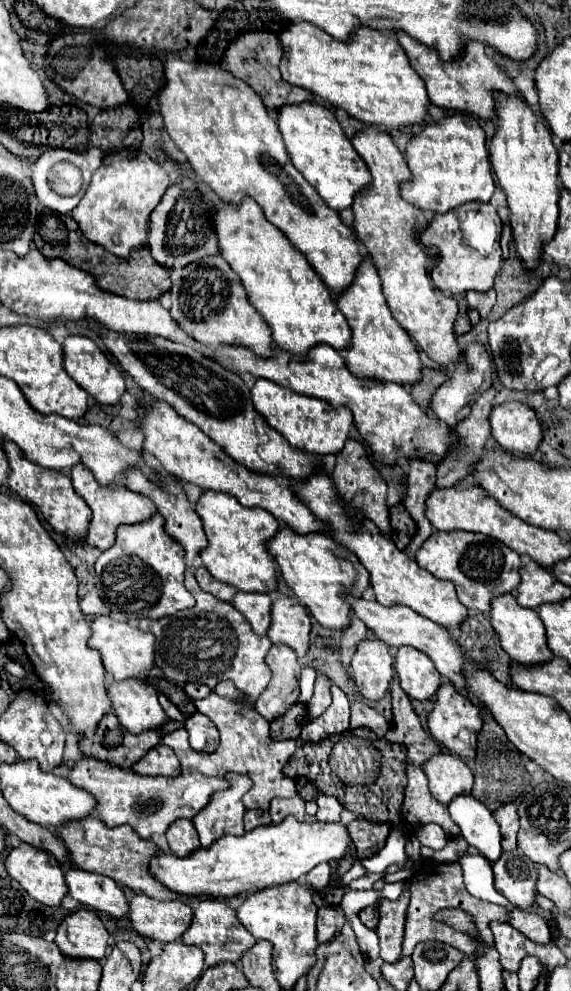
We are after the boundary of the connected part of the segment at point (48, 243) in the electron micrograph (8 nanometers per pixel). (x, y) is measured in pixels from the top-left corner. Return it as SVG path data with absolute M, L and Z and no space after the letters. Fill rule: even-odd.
M48 214L42 218L38 232L34 234L36 248L48 256L48 258L62 258L68 264L74 264L76 268L82 268L84 272L90 272L98 284L98 288L126 296L132 300L156 300L164 292L170 290L170 270L162 268L160 264L154 264L154 258L150 256L150 250L146 246L140 246L138 250L130 252L128 260L118 258L114 254L104 252L104 248L88 242L82 234L70 234L64 220L58 214Z

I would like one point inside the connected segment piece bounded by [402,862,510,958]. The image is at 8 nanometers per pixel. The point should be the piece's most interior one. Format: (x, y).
(439, 886)

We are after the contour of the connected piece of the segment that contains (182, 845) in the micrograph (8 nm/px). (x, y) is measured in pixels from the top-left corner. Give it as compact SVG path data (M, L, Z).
M176 820L168 830L166 830L166 838L168 838L168 846L170 850L184 858L190 856L194 850L200 848L200 840L198 840L198 832L192 824L192 820Z

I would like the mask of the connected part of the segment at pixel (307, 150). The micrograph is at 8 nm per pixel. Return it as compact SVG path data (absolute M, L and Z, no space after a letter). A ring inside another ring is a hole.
M294 104L278 110L278 128L286 142L286 150L292 158L294 168L316 188L316 192L330 204L332 210L346 210L352 206L356 194L370 188L372 176L368 166L346 138L332 110L320 104Z

